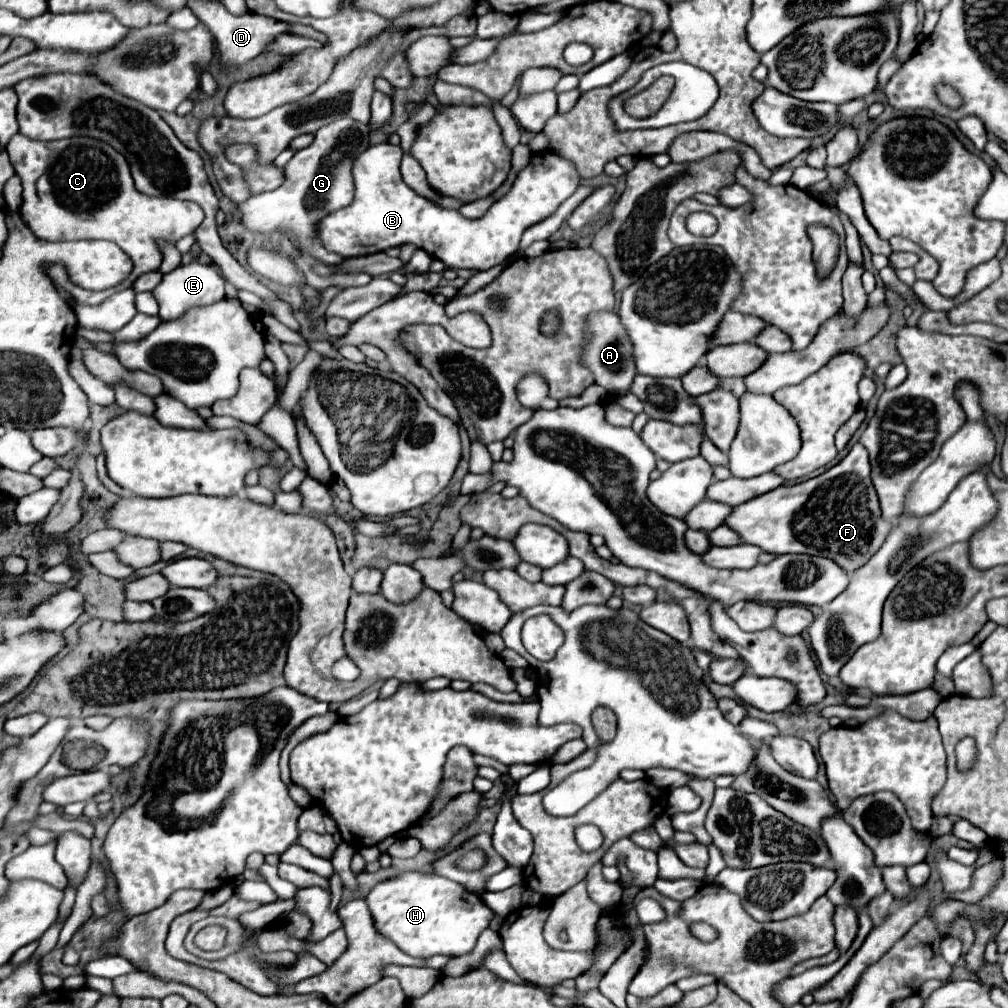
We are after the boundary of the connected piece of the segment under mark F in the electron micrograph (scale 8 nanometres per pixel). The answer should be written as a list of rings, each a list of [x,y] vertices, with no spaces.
[[[855,444],[839,464],[835,464],[831,470],[823,472],[817,478],[793,486],[781,486],[777,490],[771,490],[767,494],[761,494],[753,500],[735,506],[733,512],[727,516],[725,524],[739,534],[741,542],[759,546],[763,552],[775,556],[789,552],[825,556],[837,560],[837,564],[841,564],[841,568],[845,568],[845,572],[849,574],[861,568],[877,552],[877,548],[881,548],[881,544],[893,528],[891,522],[883,522],[881,518],[877,494],[869,478],[869,454],[861,444]]]

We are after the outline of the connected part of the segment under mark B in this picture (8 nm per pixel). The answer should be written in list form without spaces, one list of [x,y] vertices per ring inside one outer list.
[[[387,142],[369,146],[357,156],[357,160],[353,162],[353,170],[351,170],[353,172],[353,184],[355,184],[353,204],[349,208],[339,210],[339,212],[327,214],[315,226],[317,238],[321,240],[321,244],[329,252],[335,252],[343,258],[357,258],[357,256],[369,256],[369,254],[385,252],[393,246],[415,244],[417,248],[429,252],[433,258],[441,260],[445,264],[445,268],[451,268],[451,270],[459,270],[459,268],[487,270],[491,266],[505,262],[509,256],[513,256],[519,248],[521,234],[529,226],[551,216],[559,208],[559,204],[565,202],[577,190],[577,184],[581,180],[571,162],[555,156],[553,152],[537,152],[533,156],[531,164],[519,172],[509,194],[505,194],[499,202],[495,202],[481,220],[465,220],[457,210],[443,210],[443,208],[431,204],[429,200],[421,198],[419,194],[415,194],[401,180],[401,174],[399,174],[401,160],[403,160],[403,148],[401,146],[389,146]]]

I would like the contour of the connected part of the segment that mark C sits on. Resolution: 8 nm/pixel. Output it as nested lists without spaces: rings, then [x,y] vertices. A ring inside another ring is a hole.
[[[15,134],[7,144],[7,152],[23,184],[21,218],[31,232],[47,242],[85,238],[111,240],[133,260],[133,272],[129,274],[131,282],[141,274],[159,270],[163,262],[163,252],[157,246],[159,240],[177,242],[203,222],[203,212],[195,202],[151,198],[137,192],[129,164],[125,164],[123,156],[105,142],[75,136],[41,144]]]

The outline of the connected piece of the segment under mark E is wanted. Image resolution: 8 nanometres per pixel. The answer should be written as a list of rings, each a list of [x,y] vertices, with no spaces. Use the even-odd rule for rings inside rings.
[[[191,262],[191,264],[183,264],[179,268],[175,268],[173,272],[165,274],[161,284],[153,290],[153,296],[159,302],[159,318],[173,320],[173,318],[181,316],[181,312],[185,312],[185,308],[213,304],[213,302],[225,298],[225,280],[217,272],[217,268],[205,266],[199,262]]]

